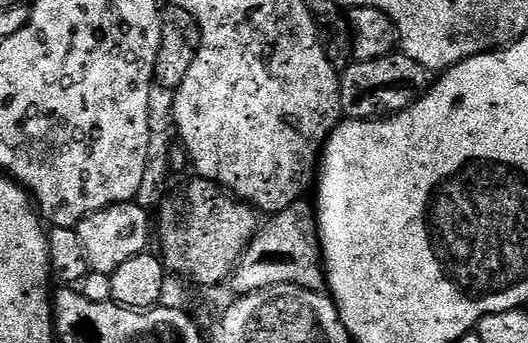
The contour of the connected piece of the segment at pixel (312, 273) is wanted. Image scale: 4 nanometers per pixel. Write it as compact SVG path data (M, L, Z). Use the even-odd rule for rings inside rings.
M298 200L290 208L271 215L252 237L252 243L240 257L240 263L232 271L230 279L230 286L240 296L253 294L262 288L274 288L278 284L294 284L310 292L321 292L328 285L316 215L311 201Z

